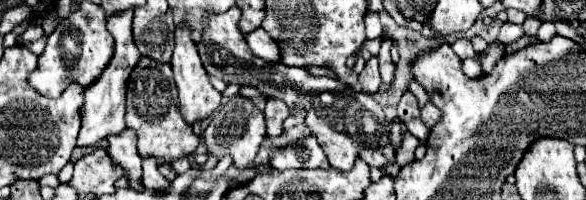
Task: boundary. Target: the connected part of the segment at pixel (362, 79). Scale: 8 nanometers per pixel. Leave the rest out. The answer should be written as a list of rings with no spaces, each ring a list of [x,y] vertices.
[[[371,57],[371,59],[365,63],[365,67],[363,67],[361,75],[359,75],[359,85],[361,85],[361,87],[365,89],[365,93],[369,93],[369,95],[377,93],[377,89],[379,89],[379,85],[381,85],[381,77],[379,69],[377,69],[377,57]]]

